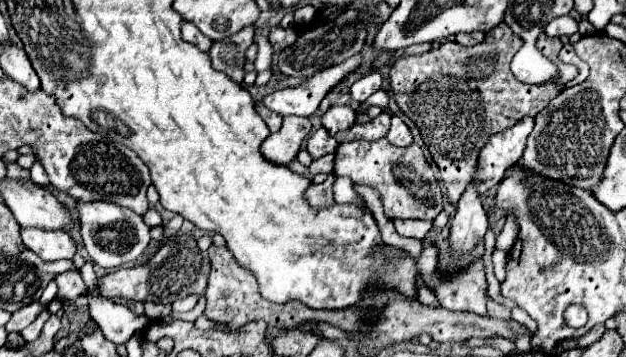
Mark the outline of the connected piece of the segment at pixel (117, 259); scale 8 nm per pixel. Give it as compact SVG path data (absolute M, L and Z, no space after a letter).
M95 201L95 203L79 203L77 207L79 219L83 221L83 243L89 251L89 257L93 263L97 263L103 269L123 267L125 263L137 261L147 245L151 243L151 227L143 221L141 215L133 213L131 209L119 207L115 203Z

